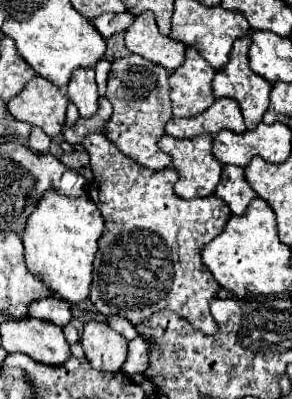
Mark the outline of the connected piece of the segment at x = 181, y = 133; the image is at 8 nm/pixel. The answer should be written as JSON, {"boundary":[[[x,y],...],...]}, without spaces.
{"boundary":[[[218,98],[204,114],[196,114],[192,118],[174,116],[164,130],[174,138],[194,138],[200,134],[218,134],[224,128],[238,134],[246,130],[242,110],[232,98]]]}

